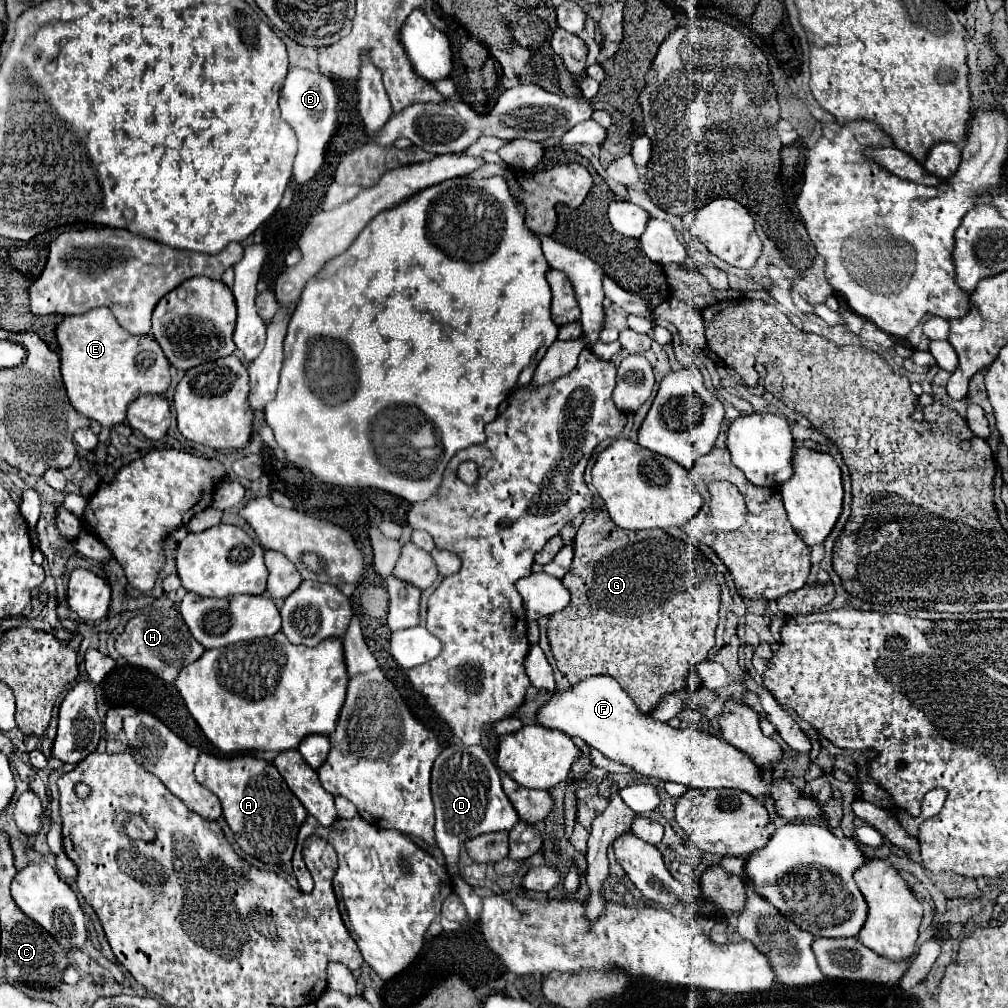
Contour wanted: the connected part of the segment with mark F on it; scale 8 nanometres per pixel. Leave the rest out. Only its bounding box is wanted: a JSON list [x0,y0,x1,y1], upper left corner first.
[538,676,820,822]

